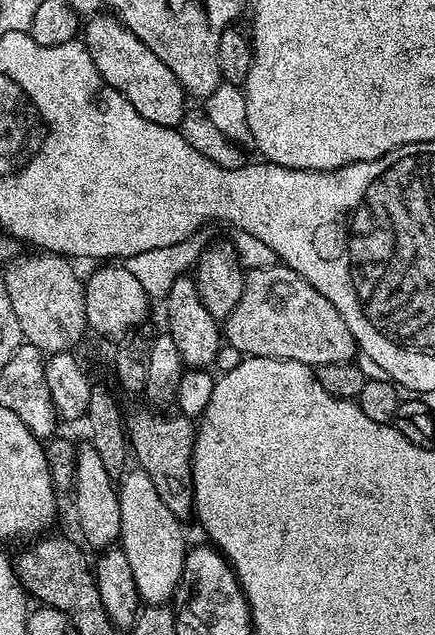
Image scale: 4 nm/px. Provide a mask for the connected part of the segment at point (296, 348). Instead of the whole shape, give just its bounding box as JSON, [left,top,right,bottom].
[222,262,358,366]

